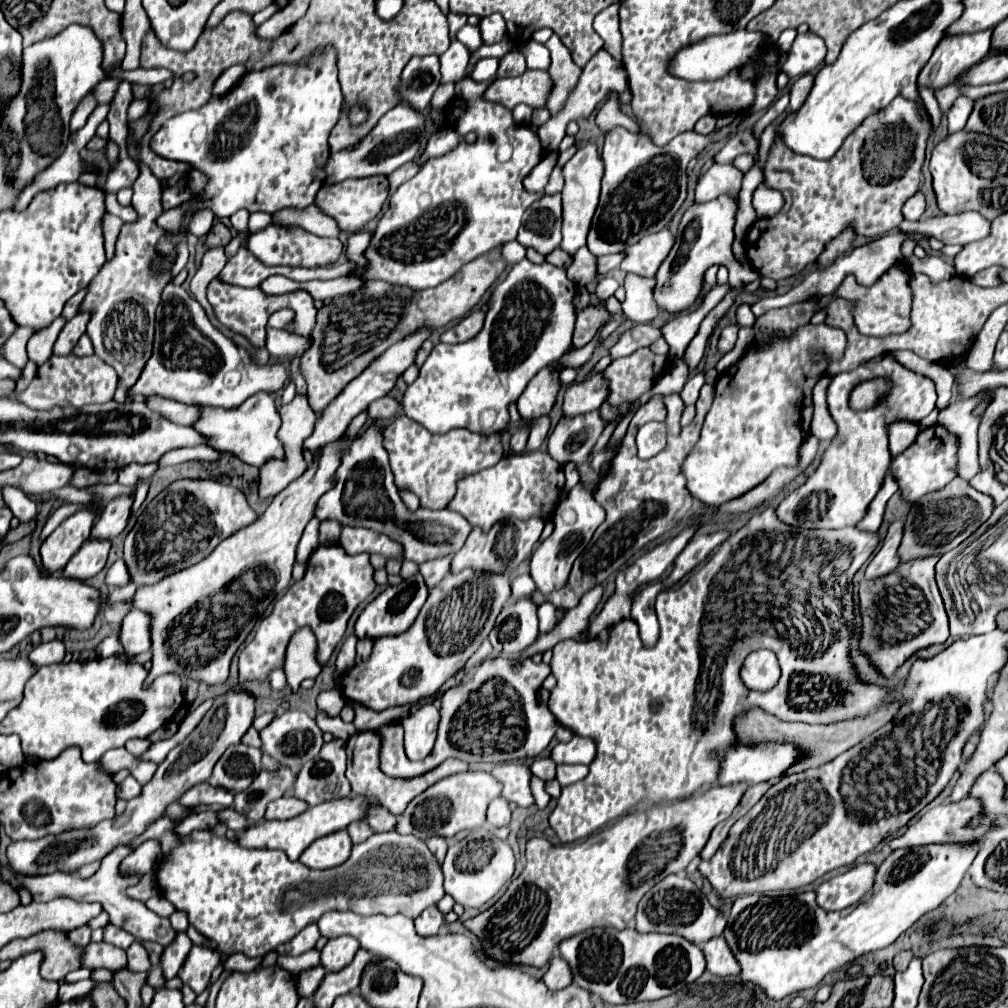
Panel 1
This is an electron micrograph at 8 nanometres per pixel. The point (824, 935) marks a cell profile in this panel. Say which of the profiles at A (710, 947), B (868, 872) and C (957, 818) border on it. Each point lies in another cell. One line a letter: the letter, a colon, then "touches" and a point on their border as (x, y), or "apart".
A: touches (732, 953)
B: touches (845, 907)
C: touches (937, 842)

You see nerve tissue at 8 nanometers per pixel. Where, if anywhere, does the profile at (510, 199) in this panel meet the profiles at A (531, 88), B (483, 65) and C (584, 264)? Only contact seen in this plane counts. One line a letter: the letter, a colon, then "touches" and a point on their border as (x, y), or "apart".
A: touches (495, 101)
B: touches (488, 79)
C: apart

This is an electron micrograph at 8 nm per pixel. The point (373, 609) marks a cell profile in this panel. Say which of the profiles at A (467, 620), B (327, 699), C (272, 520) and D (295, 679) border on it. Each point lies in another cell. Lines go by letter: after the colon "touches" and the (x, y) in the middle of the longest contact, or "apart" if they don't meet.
A: touches (410, 624)
B: apart
C: apart
D: apart

